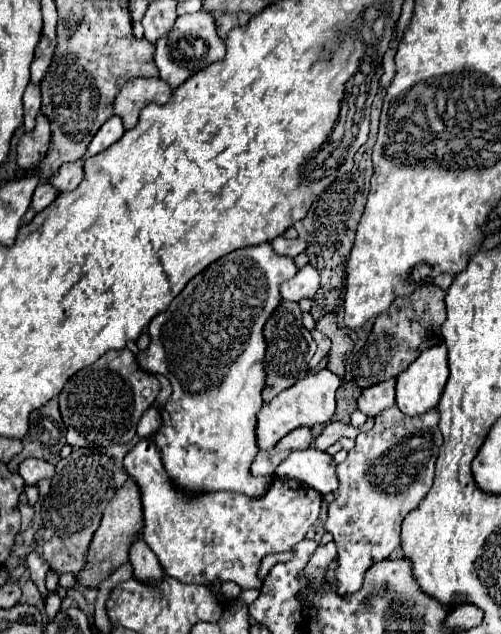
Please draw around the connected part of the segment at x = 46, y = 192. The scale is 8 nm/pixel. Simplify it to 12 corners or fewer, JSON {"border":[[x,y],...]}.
{"border":[[40,183],[32,195],[22,223],[56,199],[52,185]]}

